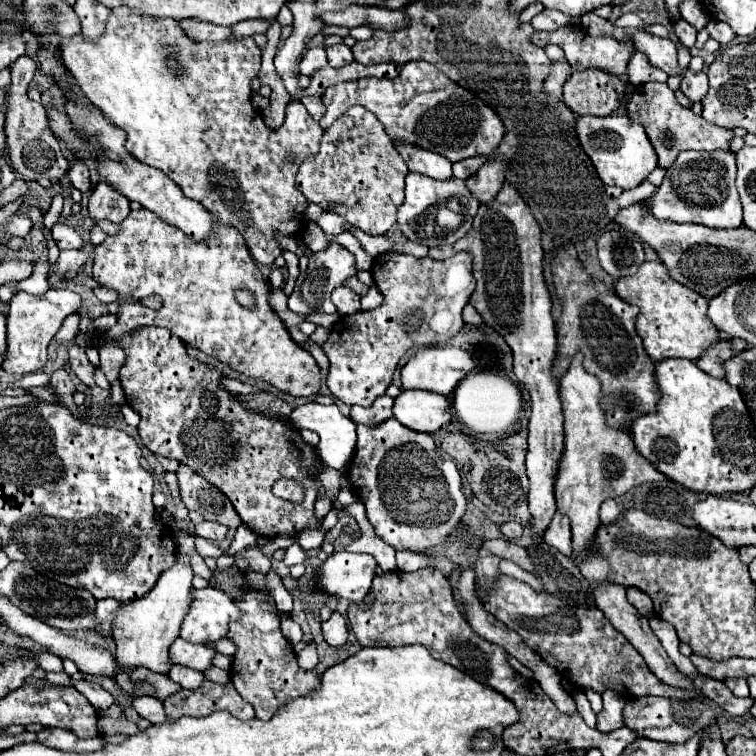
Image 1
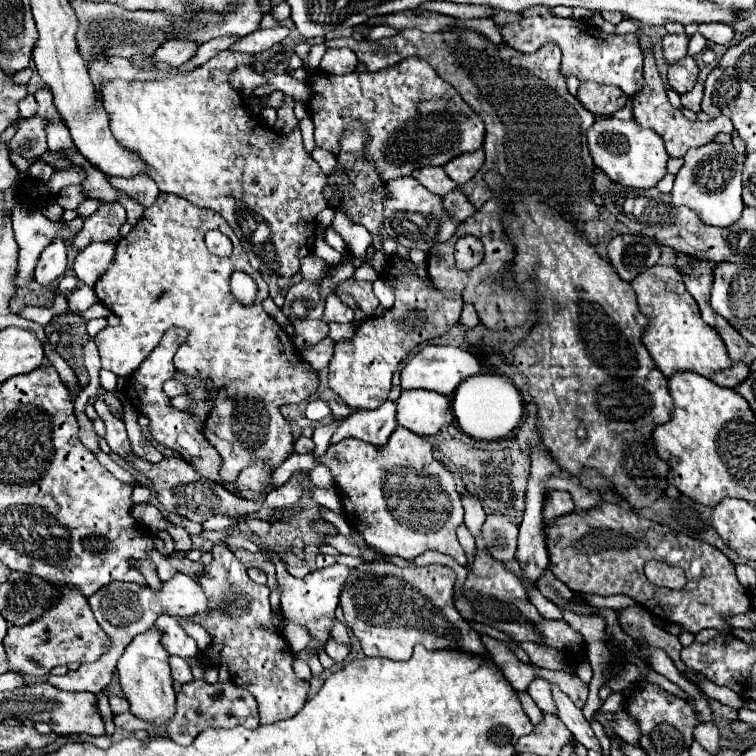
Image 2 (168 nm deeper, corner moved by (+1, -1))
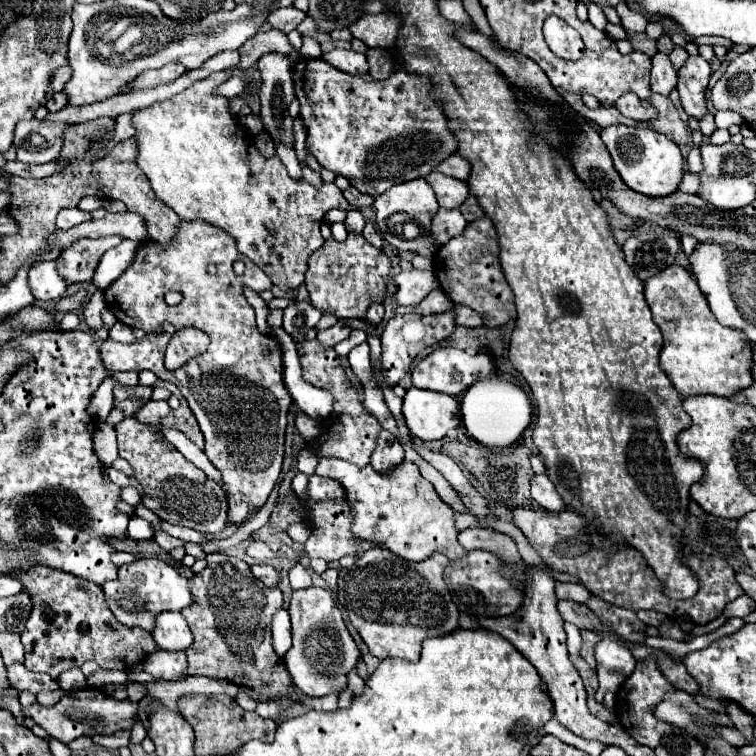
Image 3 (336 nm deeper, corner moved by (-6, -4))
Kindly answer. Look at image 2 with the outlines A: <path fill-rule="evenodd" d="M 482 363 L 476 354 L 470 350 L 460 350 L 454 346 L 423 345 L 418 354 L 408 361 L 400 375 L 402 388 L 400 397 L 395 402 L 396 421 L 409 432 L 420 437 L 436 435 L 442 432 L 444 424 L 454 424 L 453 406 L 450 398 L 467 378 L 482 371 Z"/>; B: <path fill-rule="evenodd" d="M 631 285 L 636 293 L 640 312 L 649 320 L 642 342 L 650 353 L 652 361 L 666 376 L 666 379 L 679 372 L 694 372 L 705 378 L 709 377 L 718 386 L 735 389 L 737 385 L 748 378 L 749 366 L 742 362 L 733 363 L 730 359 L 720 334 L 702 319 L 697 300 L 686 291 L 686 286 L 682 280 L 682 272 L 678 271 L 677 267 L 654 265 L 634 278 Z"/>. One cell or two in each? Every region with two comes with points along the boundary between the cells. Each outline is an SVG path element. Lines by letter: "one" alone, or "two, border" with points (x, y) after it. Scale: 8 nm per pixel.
A: two, border (402, 391), (404, 389), (422, 388), (449, 397)
B: two, border (733, 363), (731, 366), (717, 372), (712, 372), (708, 376)

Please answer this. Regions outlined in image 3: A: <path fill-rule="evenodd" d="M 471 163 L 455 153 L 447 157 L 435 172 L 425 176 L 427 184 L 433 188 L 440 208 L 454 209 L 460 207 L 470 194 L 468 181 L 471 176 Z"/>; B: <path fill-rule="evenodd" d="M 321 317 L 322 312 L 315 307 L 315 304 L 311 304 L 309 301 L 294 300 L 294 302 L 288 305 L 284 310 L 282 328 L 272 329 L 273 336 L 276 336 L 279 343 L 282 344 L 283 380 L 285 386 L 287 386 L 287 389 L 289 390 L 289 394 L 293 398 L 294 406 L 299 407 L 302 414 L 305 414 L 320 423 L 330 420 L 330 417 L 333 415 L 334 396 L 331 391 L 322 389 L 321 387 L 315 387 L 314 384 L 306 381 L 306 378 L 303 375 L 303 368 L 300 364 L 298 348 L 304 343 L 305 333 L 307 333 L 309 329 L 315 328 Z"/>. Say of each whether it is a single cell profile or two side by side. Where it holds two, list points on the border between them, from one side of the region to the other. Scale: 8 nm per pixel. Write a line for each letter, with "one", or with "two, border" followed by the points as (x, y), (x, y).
A: two, border (435, 170), (450, 175), (465, 182)
B: two, border (282, 327), (290, 337), (298, 347)

